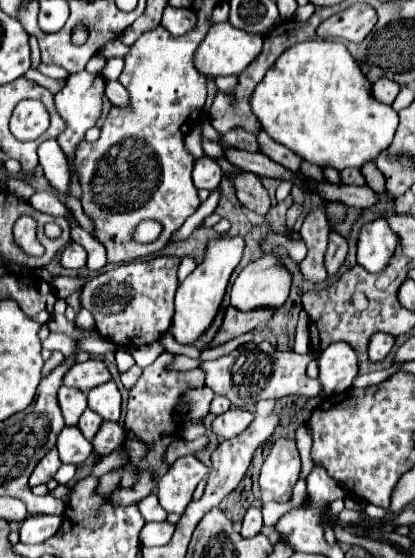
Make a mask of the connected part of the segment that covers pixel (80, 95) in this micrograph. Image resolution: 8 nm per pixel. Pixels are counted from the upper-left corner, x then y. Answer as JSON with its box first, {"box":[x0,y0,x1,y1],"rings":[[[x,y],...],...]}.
{"box":[55,72,105,200],"rings":[[[79,72],[79,74],[71,74],[69,80],[67,80],[67,86],[63,90],[59,90],[55,94],[55,108],[59,112],[59,116],[65,120],[67,128],[65,132],[59,134],[57,142],[61,146],[61,150],[65,152],[67,160],[69,160],[69,166],[71,166],[71,182],[69,182],[69,194],[79,198],[81,200],[81,186],[79,186],[79,176],[77,176],[77,170],[73,166],[73,158],[75,158],[75,150],[79,146],[79,142],[83,140],[85,132],[95,126],[95,122],[99,120],[101,116],[101,106],[103,106],[103,96],[105,96],[105,78],[99,74],[99,76],[93,76],[89,72]]]}

